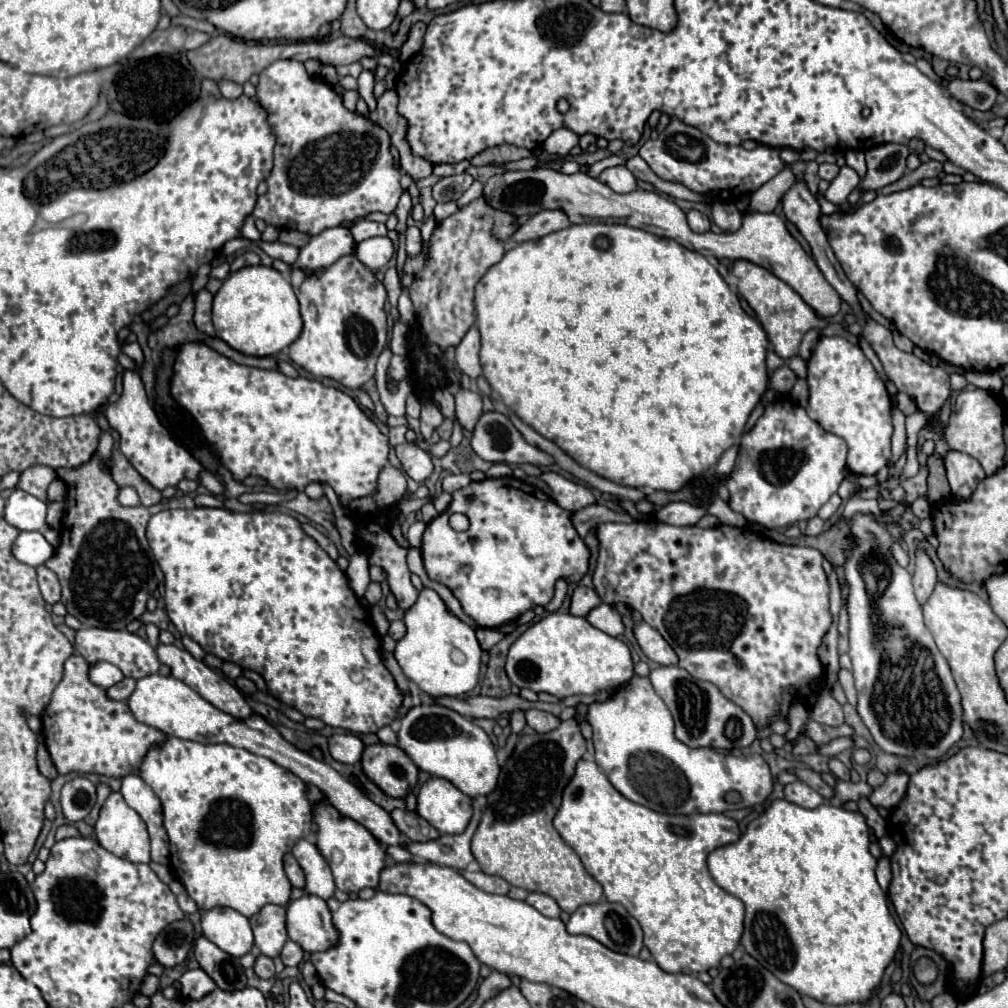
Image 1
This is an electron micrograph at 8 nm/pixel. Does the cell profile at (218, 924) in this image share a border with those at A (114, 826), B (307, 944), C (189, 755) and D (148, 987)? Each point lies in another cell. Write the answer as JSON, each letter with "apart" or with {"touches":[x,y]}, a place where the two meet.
{"A":"apart","B":"apart","C":{"touches":[227,907]},"D":"apart"}

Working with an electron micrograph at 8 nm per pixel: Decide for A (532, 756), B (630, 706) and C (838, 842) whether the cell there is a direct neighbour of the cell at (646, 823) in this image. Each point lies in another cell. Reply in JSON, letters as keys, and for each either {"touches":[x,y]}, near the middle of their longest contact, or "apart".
{"A":{"touches":[568,843]},"B":{"touches":[645,805]},"C":{"touches":[724,889]}}

